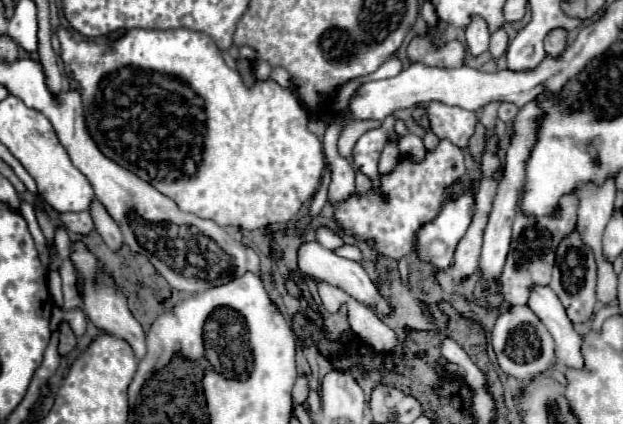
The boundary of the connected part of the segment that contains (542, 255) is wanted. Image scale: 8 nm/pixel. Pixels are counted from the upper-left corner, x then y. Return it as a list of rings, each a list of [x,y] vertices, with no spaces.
[[[577,193],[565,195],[561,199],[561,211],[557,219],[537,219],[537,217],[525,217],[517,213],[513,223],[513,239],[511,249],[507,255],[507,263],[501,275],[501,295],[507,305],[527,305],[529,293],[535,285],[549,285],[551,281],[551,269],[555,265],[555,249],[559,247],[559,241],[567,237],[575,229],[577,221]]]

